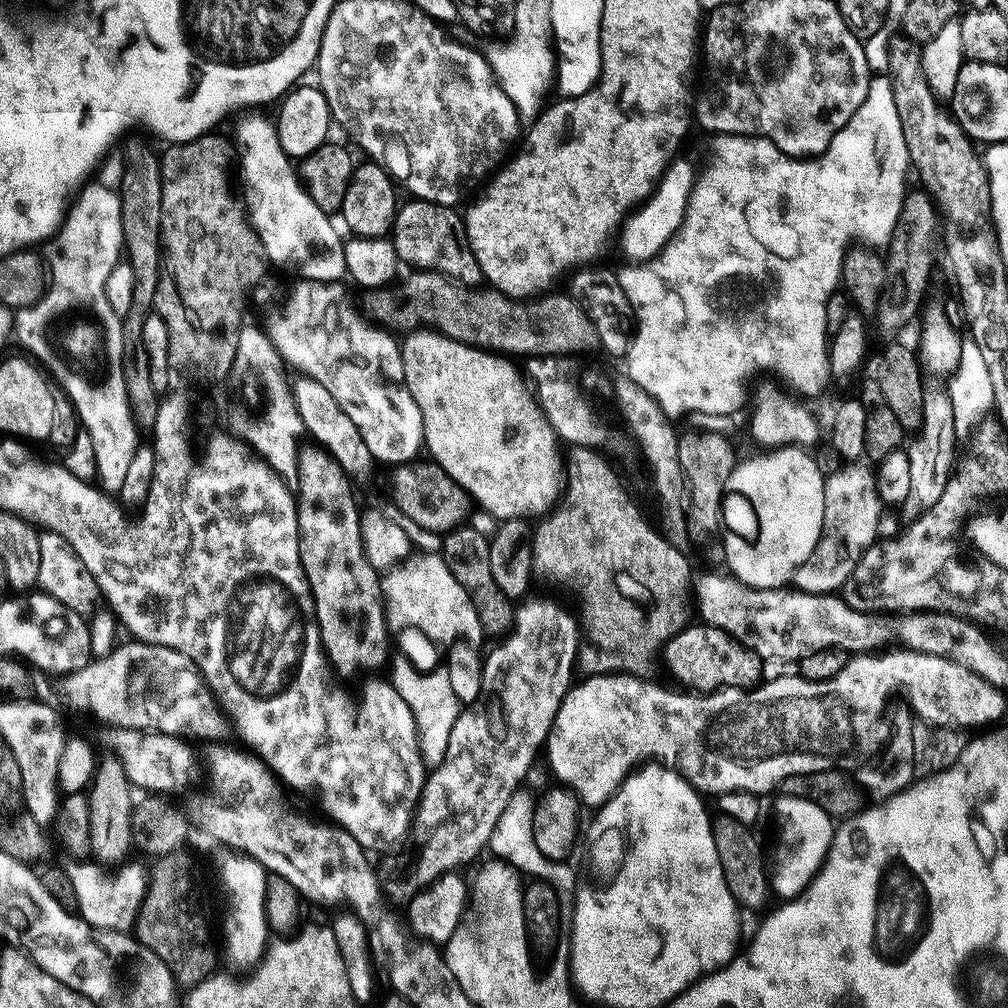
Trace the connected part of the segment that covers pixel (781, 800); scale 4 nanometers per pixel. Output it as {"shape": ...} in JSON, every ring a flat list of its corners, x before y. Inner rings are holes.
{"shape":[[777,795,776,820,780,823,780,837,776,840,776,865,770,868,770,888,780,898,804,895,808,884,820,873,832,849,834,820,814,802,801,796]]}

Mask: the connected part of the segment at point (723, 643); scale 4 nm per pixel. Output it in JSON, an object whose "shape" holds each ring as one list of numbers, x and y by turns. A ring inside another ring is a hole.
{"shape":[[692,622,663,646,664,664,679,687,696,694,707,694,722,688,757,687,761,683,764,661,757,652,740,644,730,634,703,622],[696,623,696,624,695,624]]}

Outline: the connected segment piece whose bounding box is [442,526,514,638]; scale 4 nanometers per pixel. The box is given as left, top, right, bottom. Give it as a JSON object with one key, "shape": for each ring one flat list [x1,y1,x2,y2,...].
{"shape":[[461,526,443,533,444,549,442,555,446,566,450,566,450,574,462,582,462,590,470,594,472,603,476,605,476,613,480,619,481,629,495,638,500,638,507,633,512,626,513,601,508,599,502,590,498,590,498,582,494,582,494,573,490,570,490,546,489,537,483,536,476,528]]}

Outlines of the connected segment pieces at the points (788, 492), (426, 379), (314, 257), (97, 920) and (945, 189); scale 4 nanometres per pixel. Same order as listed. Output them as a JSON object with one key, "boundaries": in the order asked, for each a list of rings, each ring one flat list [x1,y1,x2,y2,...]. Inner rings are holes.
{"boundaries":[[[797,445,758,452,746,462,739,461,727,479,726,490,748,498,757,518,758,532,752,543,742,540,725,545,725,565,744,585,754,589,785,587,817,545,822,528,826,477,820,474,814,456,806,452,809,451]],[[417,330,407,333,400,344,400,353,404,367,404,385,410,390,414,402,422,414,424,448,432,455,429,457,434,463,442,470,446,470,446,474,450,474,450,478,454,478,454,482,458,482,458,486,464,489,479,507,481,504,496,519,496,522,516,520,521,518,520,516,528,515,536,516,535,518,543,517,562,496,562,462,561,459,559,462,556,450,558,432,551,428,550,422,543,416,543,412,535,402,535,397,529,391,527,393,524,390,524,386,513,368,502,361,505,359,494,355,491,351,470,344,462,344,459,340,451,340,449,336,444,336,435,330]],[[264,116,242,117,236,124,236,144,240,147,240,180,244,183,242,204,253,230,262,242,267,263,289,268,290,271,297,272,297,277,306,280,339,281,339,276,343,277,346,272,344,240,336,233,335,226,328,221,331,220,329,213,323,212,314,202,314,198,310,198,293,161,282,150,282,142,278,142,275,123]],[[72,858,72,861,68,862,66,864,68,873,70,874,70,882,74,882,74,894,78,894,78,915,81,920,85,920,87,924,94,925,95,928,104,928,108,932,126,932,131,933,133,929,135,929,136,926,136,919,138,918,140,914,140,907,142,906,144,902,144,896,148,893,148,888,150,885,150,875,148,876,148,872,146,869,143,868,140,864,124,864,121,863,119,866,121,868,116,868,111,872,111,867,105,866,103,863,100,862,93,862,91,859,88,860,76,860,80,858]],[[899,38,888,44,887,75,894,90,894,106,898,106,898,118,902,122,902,134,906,138,904,147,907,159,916,167,920,180,937,199,945,221,948,220,965,237,981,235,982,216,980,203,986,200,987,179,981,168,982,162,974,149,973,141,960,129,947,111,940,109,941,101,928,85,922,70,919,43]]]}

